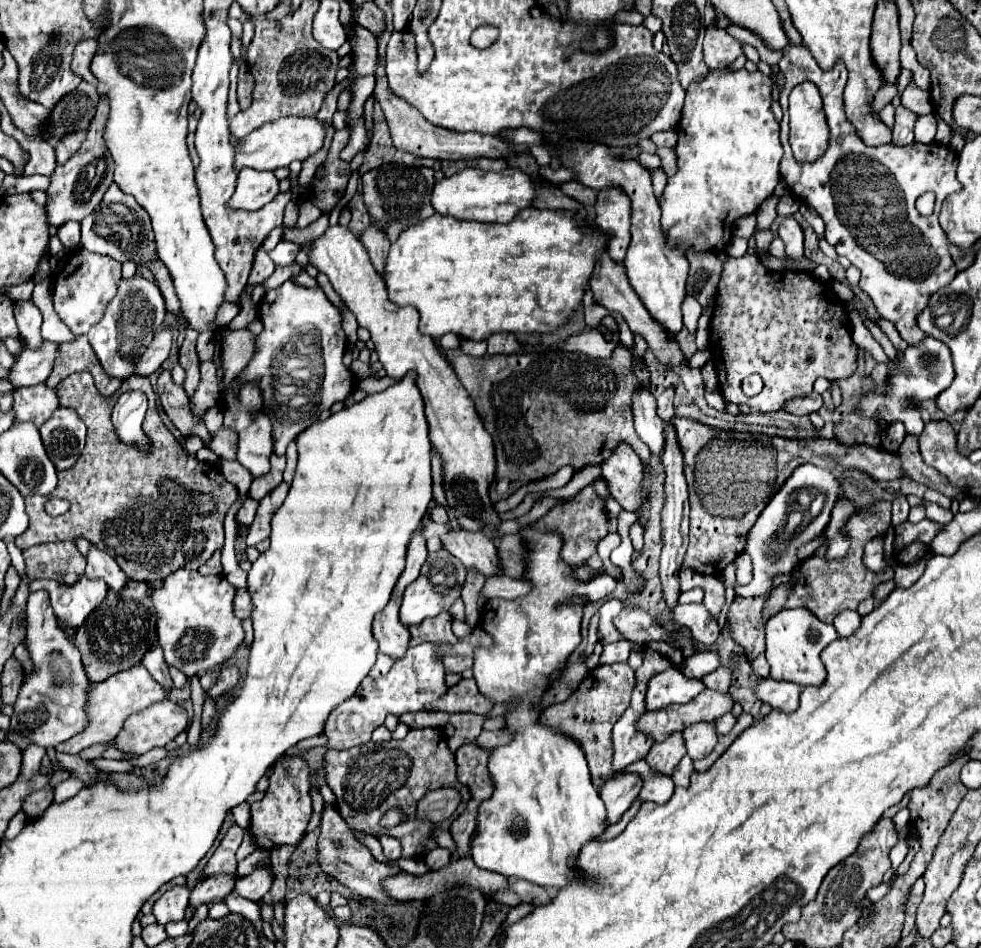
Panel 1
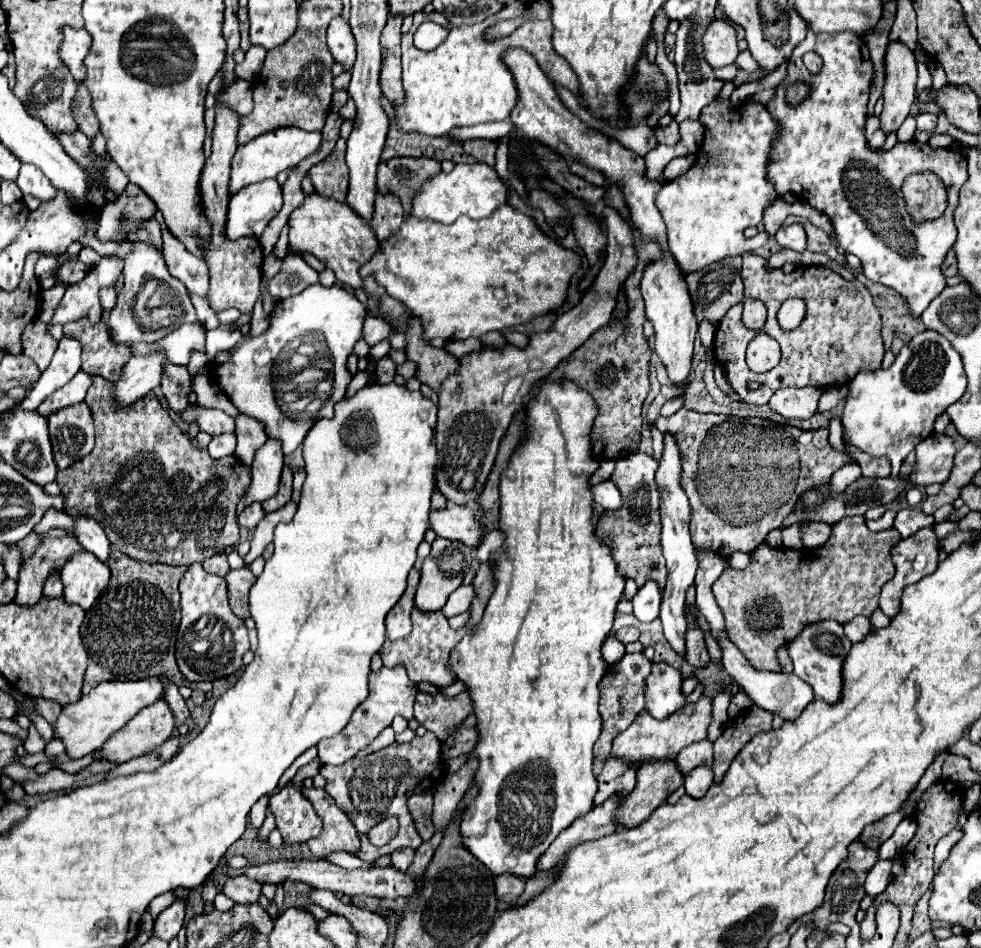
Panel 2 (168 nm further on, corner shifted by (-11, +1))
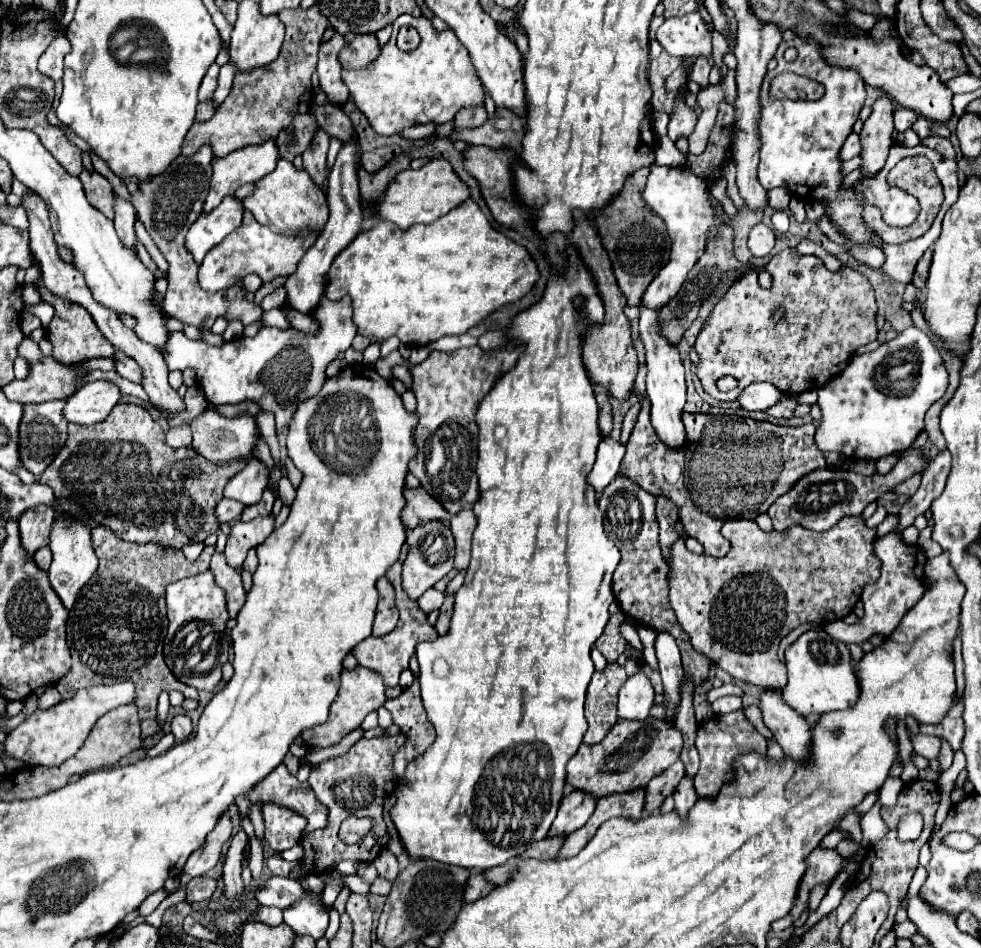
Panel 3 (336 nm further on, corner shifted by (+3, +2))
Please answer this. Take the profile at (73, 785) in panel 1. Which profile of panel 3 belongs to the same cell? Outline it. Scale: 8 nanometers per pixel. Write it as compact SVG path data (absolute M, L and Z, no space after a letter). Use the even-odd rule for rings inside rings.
M164 734L154 746L150 746L150 748L144 750L144 756L154 758L154 756L158 756L158 754L164 754L172 744L174 744L174 736L172 736L172 734Z

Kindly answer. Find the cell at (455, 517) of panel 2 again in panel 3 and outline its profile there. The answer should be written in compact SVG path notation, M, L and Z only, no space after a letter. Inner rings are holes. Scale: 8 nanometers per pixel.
M424 488L418 490L404 490L406 496L406 508L402 512L402 522L406 528L416 528L418 524L424 524L426 520L450 520L450 514L446 508L432 498Z

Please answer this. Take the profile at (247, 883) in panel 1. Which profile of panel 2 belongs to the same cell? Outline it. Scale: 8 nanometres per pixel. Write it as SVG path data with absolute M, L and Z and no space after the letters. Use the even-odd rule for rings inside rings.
M238 875L238 877L230 877L224 887L222 893L228 895L232 901L236 903L248 903L248 901L258 901L260 893L262 893L262 883L256 883L252 879L248 879L246 875Z

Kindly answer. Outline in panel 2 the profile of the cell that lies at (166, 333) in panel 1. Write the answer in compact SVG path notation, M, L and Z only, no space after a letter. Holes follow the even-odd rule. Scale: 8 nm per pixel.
M152 353L148 357L132 357L124 365L120 379L114 383L116 407L130 407L148 395L154 387L158 387L162 377L162 363L164 357L160 357L160 353Z

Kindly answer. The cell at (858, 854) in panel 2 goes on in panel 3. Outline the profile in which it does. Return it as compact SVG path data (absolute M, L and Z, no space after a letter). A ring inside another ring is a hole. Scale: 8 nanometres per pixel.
M818 846L810 856L808 856L808 870L800 882L798 888L798 898L794 908L780 920L776 920L772 924L772 930L786 930L788 926L792 926L802 912L808 910L808 898L814 886L818 884L830 884L832 878L838 874L838 870L842 868L844 858L834 850L834 848L822 848Z

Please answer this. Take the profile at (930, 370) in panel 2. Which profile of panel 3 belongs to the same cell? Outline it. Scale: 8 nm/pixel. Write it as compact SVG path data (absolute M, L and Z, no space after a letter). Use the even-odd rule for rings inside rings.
M916 326L906 328L896 338L880 344L874 352L854 356L848 368L818 390L818 406L822 410L822 424L816 430L816 444L820 450L838 452L848 458L870 458L878 460L888 454L900 454L910 448L916 436L924 430L926 410L940 398L944 398L948 388L948 372L936 344L918 330ZM898 382L902 382L908 394L898 394Z

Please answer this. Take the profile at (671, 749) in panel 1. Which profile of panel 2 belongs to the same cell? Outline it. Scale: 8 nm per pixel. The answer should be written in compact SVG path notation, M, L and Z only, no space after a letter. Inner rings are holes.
M668 761L668 765L644 765L644 769L640 769L640 773L636 775L634 789L628 793L628 797L622 801L622 805L618 807L614 815L616 825L618 827L636 827L640 821L646 821L654 809L666 803L666 799L682 785L682 781L684 777L676 769L674 761Z

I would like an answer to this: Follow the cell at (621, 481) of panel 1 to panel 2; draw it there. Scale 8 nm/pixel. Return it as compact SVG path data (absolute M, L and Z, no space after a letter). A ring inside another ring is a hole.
M632 453L632 457L624 457L616 461L616 469L612 479L616 481L620 493L622 493L622 507L618 509L606 509L598 519L598 537L600 539L612 539L614 547L614 559L618 565L618 571L624 577L632 577L638 587L642 587L646 581L656 581L660 591L664 591L666 585L666 565L662 557L662 545L660 545L660 489L656 485L656 469L658 463L654 457L646 453Z

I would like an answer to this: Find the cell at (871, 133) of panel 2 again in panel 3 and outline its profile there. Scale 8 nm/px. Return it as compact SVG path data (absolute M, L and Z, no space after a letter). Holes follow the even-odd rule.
M852 132L852 134L846 138L846 142L844 142L842 150L840 150L840 158L842 158L842 160L850 160L850 158L858 156L860 150L862 150L862 146L860 146L860 136L858 136L856 132Z

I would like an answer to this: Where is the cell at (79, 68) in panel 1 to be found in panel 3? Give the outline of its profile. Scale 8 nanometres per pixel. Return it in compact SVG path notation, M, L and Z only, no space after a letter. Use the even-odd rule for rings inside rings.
M60 36L56 40L52 40L52 44L44 50L44 54L38 60L38 68L50 76L52 80L60 80L64 74L64 56L70 52L70 42L66 36Z

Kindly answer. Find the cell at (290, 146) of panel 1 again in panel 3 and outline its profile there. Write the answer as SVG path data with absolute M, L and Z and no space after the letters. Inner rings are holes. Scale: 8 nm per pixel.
M266 140L266 144L252 144L250 148L238 148L230 156L214 158L214 176L210 182L210 192L204 202L204 212L214 210L224 196L234 194L242 184L256 182L274 170L280 152L276 150L276 140Z

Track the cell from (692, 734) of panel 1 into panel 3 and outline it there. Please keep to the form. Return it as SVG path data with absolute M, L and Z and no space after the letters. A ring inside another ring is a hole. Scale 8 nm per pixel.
M680 758L666 772L654 776L654 780L650 780L650 784L646 786L646 808L650 812L658 810L662 800L674 792L682 776L684 776L684 764Z

